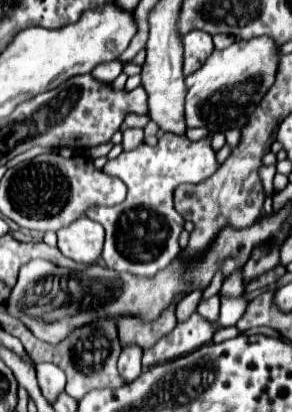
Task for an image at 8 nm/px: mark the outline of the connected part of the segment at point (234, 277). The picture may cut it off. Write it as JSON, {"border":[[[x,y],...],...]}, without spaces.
{"border":[[[242,267],[224,281],[224,285],[222,285],[218,295],[240,295],[240,293],[244,293],[244,273],[242,273]]]}

